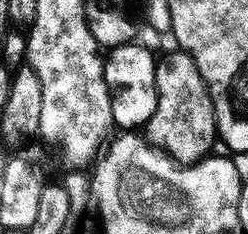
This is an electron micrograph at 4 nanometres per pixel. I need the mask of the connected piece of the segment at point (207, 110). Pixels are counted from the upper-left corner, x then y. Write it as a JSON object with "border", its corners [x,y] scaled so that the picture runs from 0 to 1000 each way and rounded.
{"border":[[[698,209],[629,269],[629,483],[589,521],[581,590],[609,628],[681,662],[706,697],[762,705],[835,675],[879,594],[855,415],[790,261],[750,218]]]}

